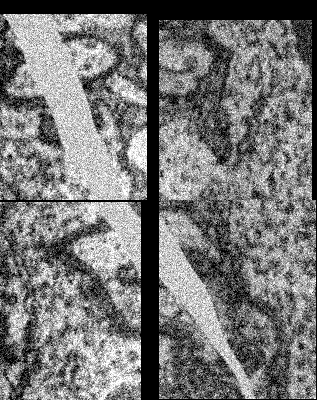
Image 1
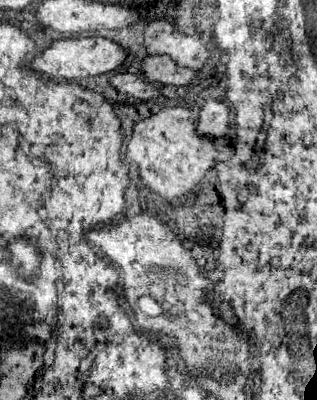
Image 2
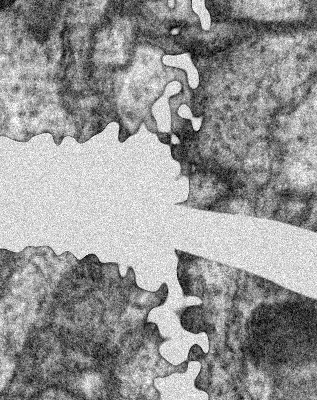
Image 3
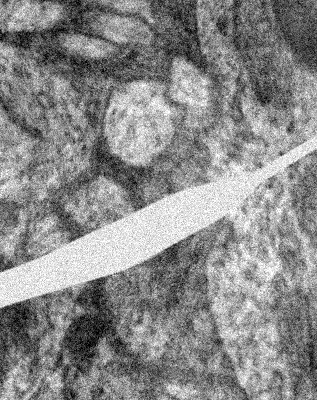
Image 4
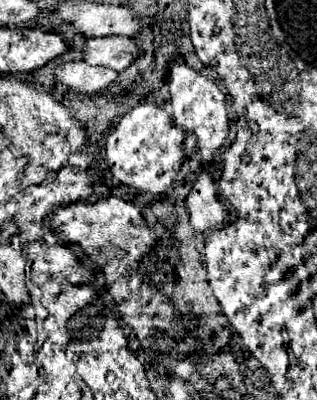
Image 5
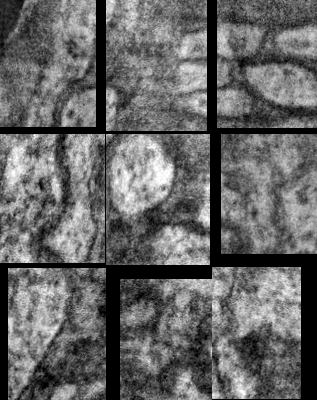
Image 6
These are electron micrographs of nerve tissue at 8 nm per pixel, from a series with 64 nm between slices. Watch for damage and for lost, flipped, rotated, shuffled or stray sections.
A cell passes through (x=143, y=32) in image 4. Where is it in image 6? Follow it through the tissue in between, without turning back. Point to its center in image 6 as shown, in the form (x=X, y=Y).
(x=188, y=77)

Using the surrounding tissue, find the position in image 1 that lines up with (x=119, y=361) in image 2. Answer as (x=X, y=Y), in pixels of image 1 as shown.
(x=96, y=370)

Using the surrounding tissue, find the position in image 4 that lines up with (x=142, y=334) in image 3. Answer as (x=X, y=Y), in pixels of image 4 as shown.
(x=129, y=344)

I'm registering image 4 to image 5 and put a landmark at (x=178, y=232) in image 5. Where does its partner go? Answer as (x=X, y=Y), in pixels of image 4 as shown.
(x=180, y=252)

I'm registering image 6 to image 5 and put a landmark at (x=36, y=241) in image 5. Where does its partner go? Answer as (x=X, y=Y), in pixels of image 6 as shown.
(x=217, y=279)

